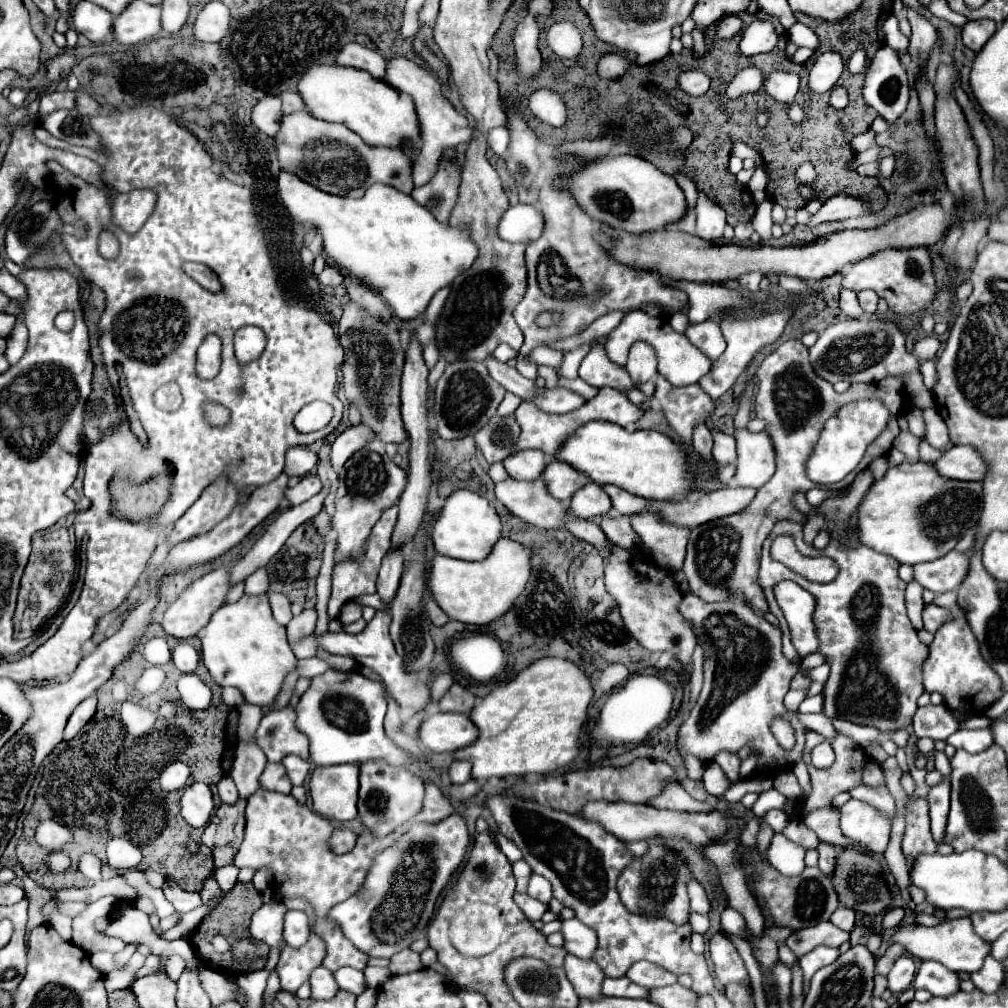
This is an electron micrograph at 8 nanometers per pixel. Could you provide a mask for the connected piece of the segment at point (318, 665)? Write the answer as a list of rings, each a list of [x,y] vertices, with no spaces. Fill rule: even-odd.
[[[314,656],[314,658],[308,658],[308,660],[298,660],[298,666],[296,666],[296,668],[300,670],[300,676],[314,678],[314,676],[318,676],[318,674],[328,672],[330,664],[328,664],[326,660],[322,660],[322,658]]]

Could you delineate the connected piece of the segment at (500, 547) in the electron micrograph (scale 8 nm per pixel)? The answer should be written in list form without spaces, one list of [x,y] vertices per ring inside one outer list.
[[[500,538],[492,554],[480,562],[466,562],[438,554],[430,562],[428,588],[450,618],[464,624],[490,624],[492,620],[504,616],[514,606],[514,600],[524,592],[532,576],[532,554],[532,546],[514,542],[510,538]]]

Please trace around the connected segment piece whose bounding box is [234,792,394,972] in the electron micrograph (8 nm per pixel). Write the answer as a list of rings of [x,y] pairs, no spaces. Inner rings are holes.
[[[254,792],[248,798],[246,806],[246,834],[240,844],[234,866],[238,868],[268,868],[274,876],[274,892],[280,900],[284,898],[304,898],[314,910],[314,926],[312,930],[324,938],[326,956],[322,966],[336,972],[342,966],[352,966],[358,970],[366,968],[368,956],[352,946],[350,940],[344,938],[340,926],[328,918],[328,910],[352,894],[358,894],[362,888],[368,870],[374,864],[374,858],[380,850],[386,850],[394,844],[394,836],[388,838],[372,838],[372,834],[364,831],[357,837],[356,848],[348,854],[336,856],[328,848],[328,838],[332,834],[330,820],[312,812],[306,804],[298,804],[294,796],[278,794],[278,792]]]

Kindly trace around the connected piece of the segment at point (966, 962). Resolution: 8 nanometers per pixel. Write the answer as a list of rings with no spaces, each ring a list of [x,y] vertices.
[[[962,916],[956,920],[944,920],[936,926],[920,926],[920,924],[900,926],[890,936],[890,942],[904,946],[904,950],[914,958],[936,960],[954,972],[968,972],[968,974],[976,972],[984,964],[984,958],[990,954],[990,944],[984,942],[978,934],[974,934],[972,922],[968,916]]]

